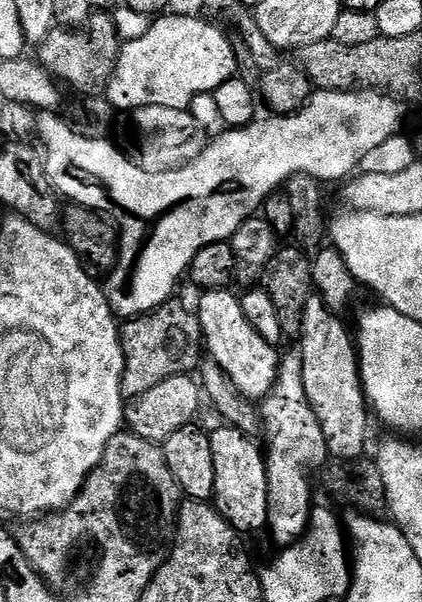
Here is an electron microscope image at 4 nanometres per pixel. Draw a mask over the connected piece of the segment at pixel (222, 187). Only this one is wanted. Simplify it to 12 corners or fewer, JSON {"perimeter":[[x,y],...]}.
{"perimeter":[[315,91],[147,170],[36,116],[59,197],[114,218],[115,317],[167,303],[296,175],[345,181],[403,101]]}

